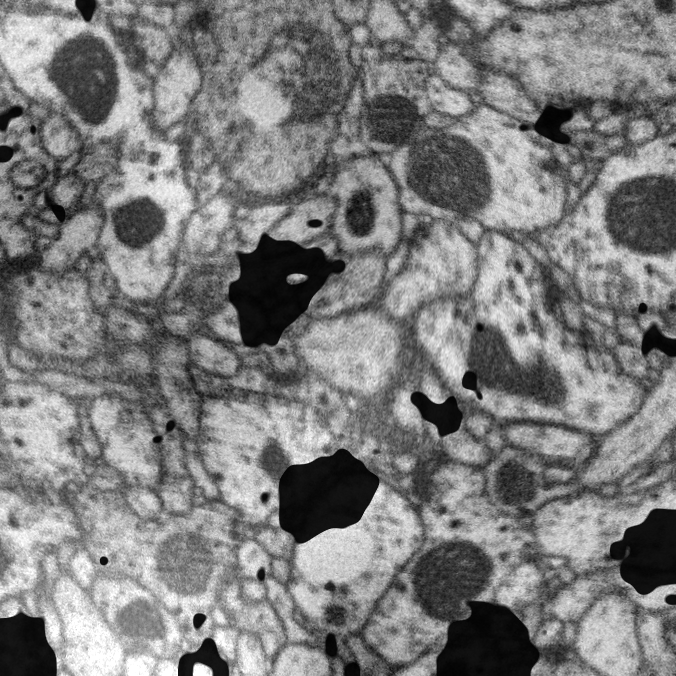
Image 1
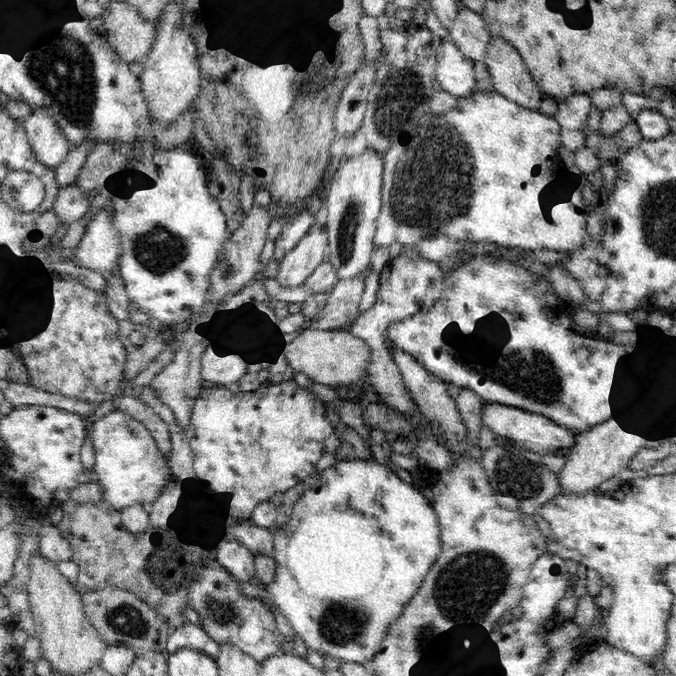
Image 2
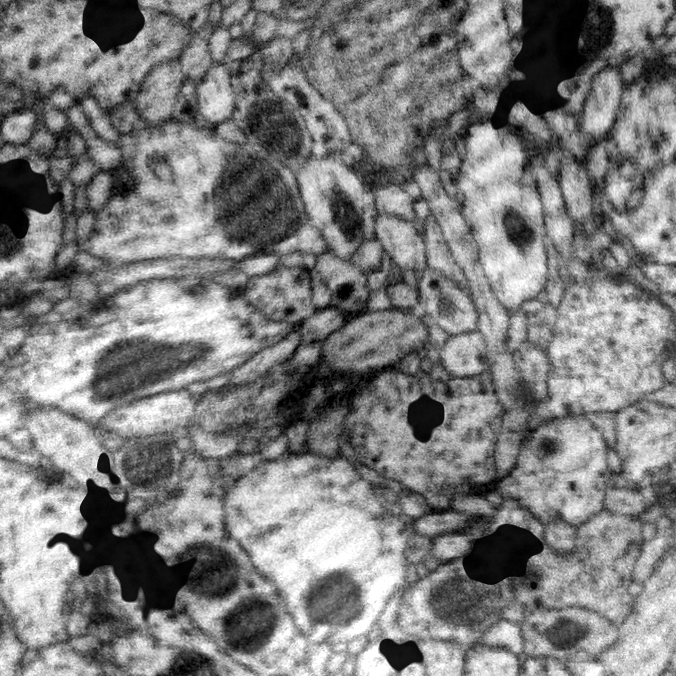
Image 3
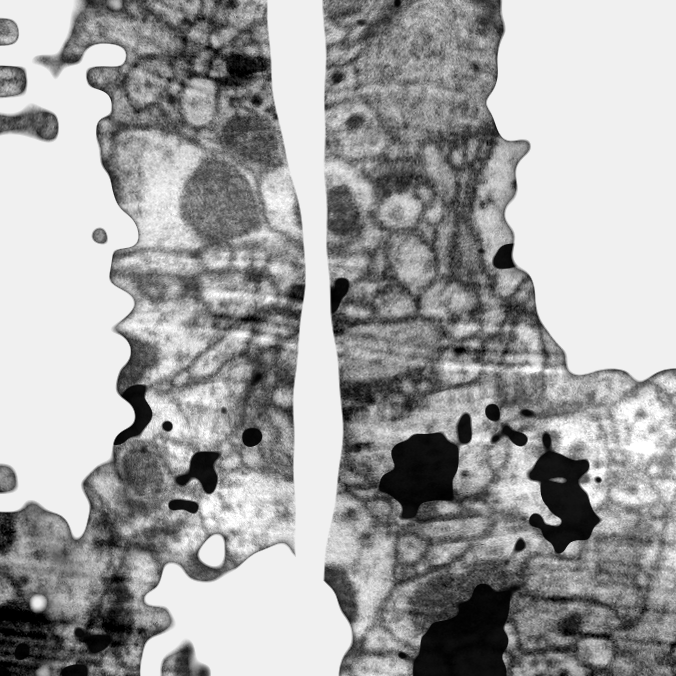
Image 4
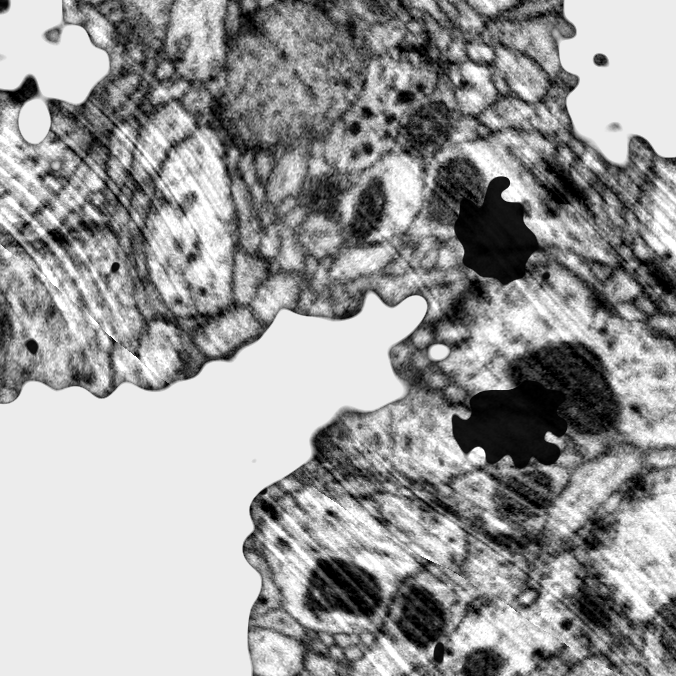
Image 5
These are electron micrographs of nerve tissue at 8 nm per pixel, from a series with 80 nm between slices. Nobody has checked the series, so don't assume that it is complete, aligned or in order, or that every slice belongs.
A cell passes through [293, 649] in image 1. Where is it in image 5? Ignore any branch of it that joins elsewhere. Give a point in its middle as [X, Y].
[274, 655]

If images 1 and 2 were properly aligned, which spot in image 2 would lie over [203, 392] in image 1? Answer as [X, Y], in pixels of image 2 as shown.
[201, 399]

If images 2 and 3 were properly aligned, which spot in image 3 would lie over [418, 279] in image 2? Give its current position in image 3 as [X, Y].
[268, 290]

